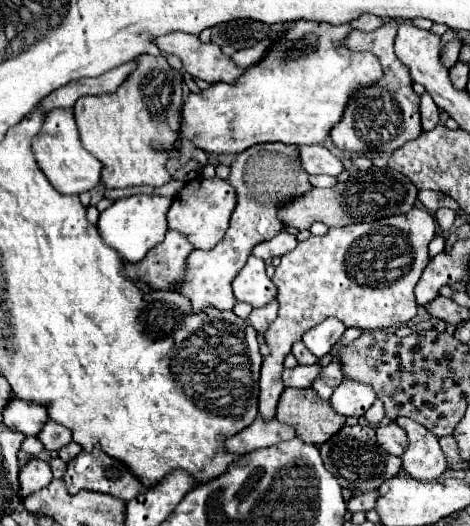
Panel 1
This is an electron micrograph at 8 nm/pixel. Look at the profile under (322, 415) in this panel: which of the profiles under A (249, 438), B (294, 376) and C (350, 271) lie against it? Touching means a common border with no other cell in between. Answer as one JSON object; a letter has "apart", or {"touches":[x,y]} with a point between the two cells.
{"A":{"touches":[288,424]},"B":{"touches":[298,387]},"C":{"touches":[278,401]}}

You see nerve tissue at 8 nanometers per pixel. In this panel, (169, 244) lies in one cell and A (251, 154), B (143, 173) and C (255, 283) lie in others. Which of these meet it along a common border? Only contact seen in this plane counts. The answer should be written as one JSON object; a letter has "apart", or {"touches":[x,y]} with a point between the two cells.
{"A":{"touches":[186,269]},"B":"apart","C":"apart"}

